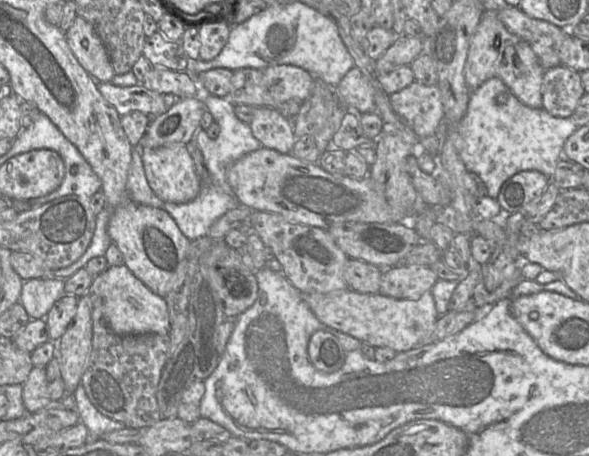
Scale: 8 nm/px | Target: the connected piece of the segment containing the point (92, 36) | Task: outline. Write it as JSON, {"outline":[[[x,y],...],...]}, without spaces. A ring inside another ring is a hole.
{"outline":[[[77,16],[65,36],[79,64],[96,82],[112,80],[115,72],[107,50],[89,22]]]}

